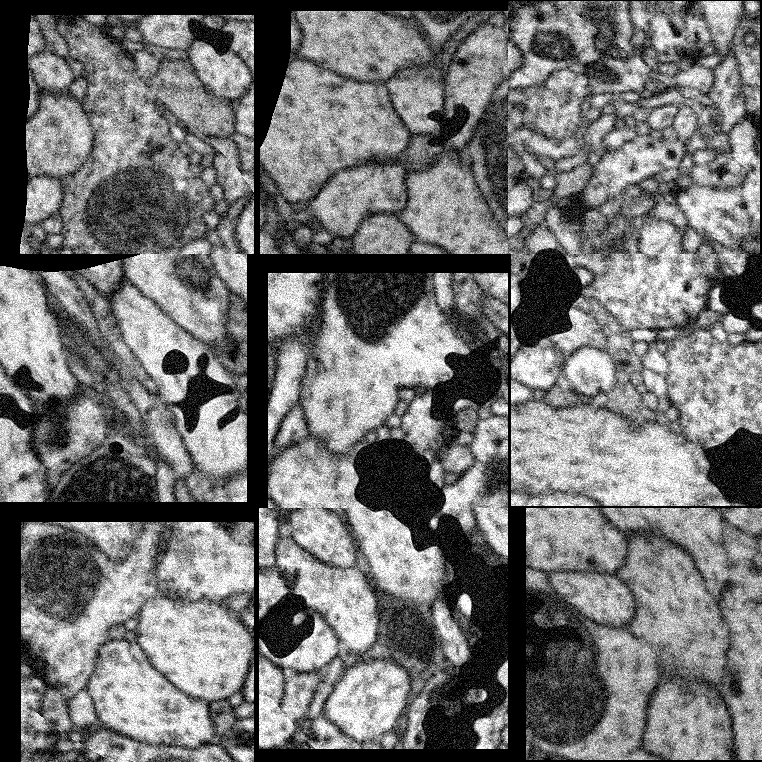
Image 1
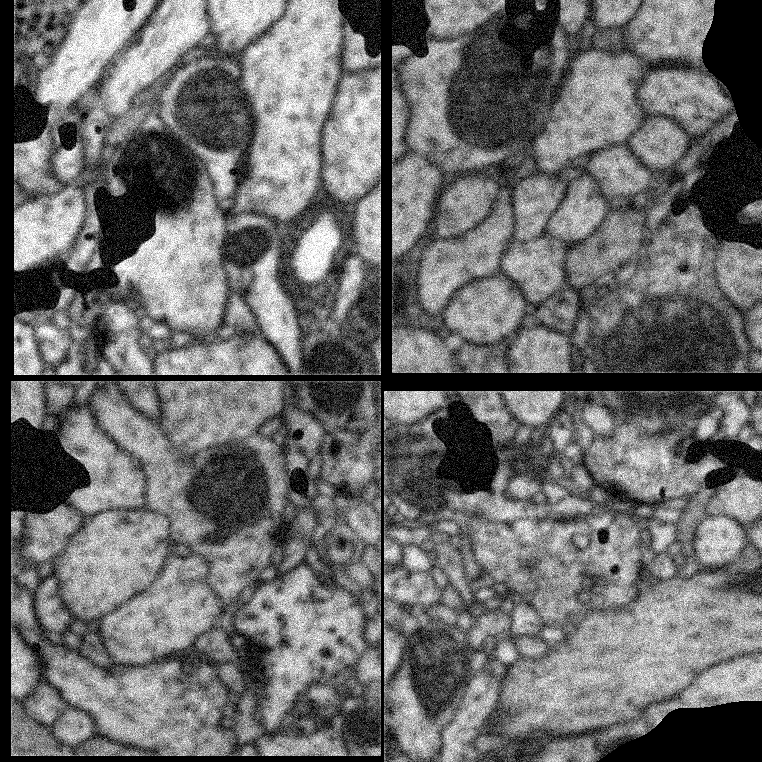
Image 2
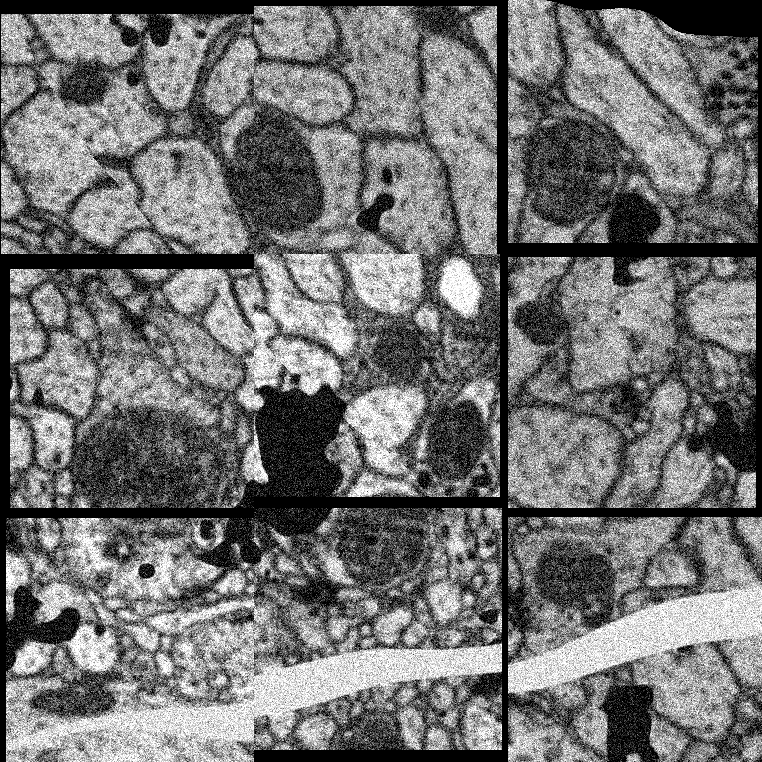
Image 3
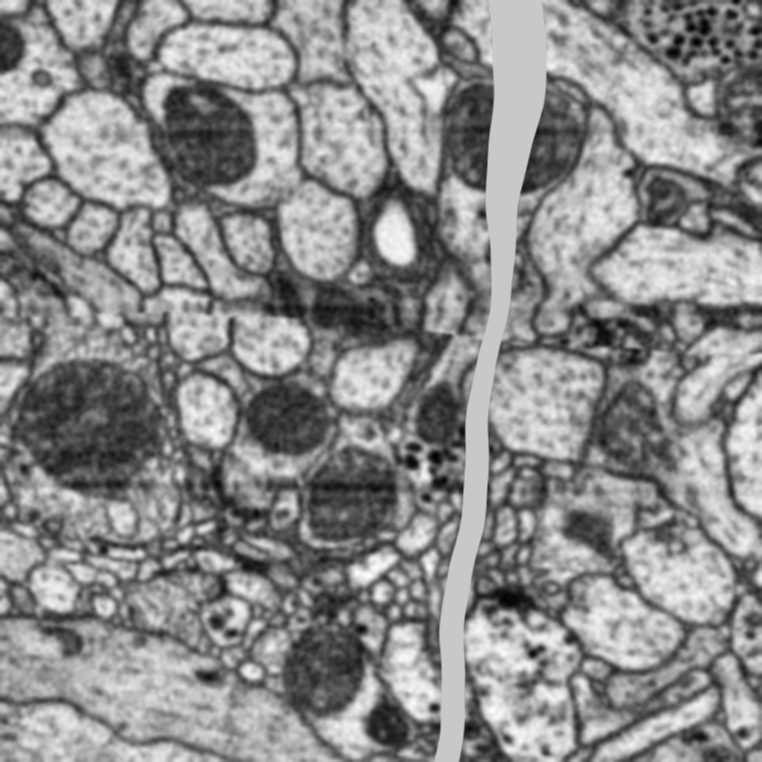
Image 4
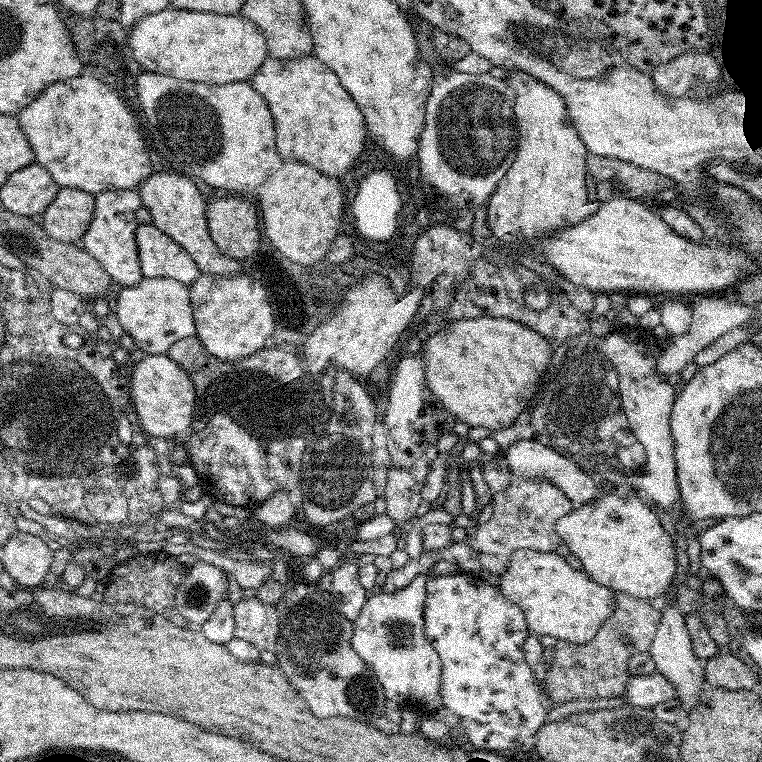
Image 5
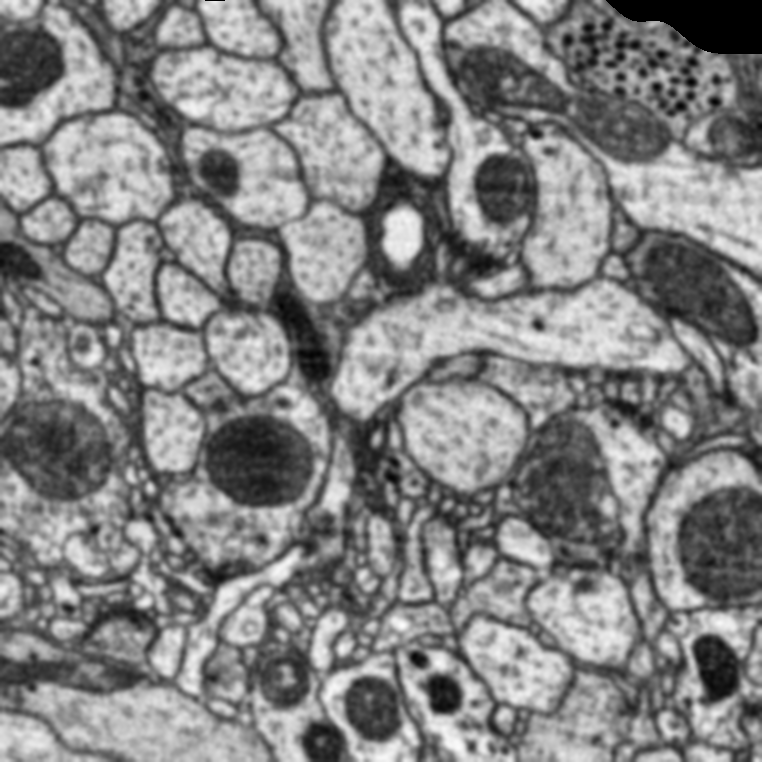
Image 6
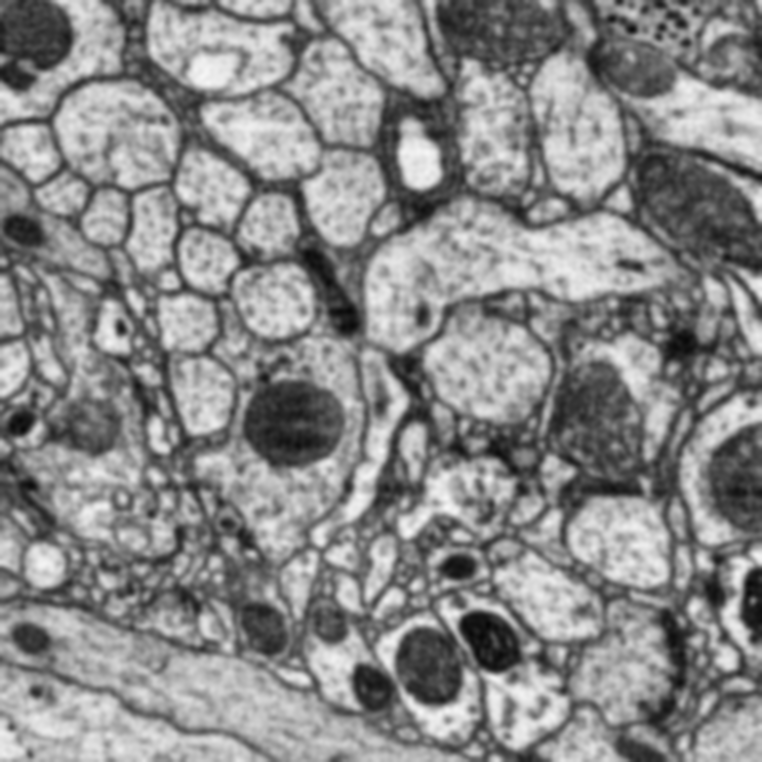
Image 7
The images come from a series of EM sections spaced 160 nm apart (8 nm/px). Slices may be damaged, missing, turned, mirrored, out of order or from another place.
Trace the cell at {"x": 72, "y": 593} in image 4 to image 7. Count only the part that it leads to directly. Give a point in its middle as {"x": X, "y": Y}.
{"x": 45, "y": 567}

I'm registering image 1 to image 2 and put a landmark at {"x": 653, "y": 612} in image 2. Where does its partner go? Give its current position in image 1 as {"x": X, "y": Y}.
{"x": 655, "y": 437}

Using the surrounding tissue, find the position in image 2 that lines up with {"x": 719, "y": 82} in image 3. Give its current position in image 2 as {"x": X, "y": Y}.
{"x": 66, "y": 13}

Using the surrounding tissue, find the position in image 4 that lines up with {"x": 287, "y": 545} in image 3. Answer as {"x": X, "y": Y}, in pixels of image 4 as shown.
{"x": 246, "y": 514}

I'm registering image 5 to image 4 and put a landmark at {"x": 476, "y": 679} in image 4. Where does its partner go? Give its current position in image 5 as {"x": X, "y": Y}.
{"x": 430, "y": 657}

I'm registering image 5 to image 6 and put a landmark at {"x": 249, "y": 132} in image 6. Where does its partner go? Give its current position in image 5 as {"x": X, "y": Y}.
{"x": 216, "y": 86}

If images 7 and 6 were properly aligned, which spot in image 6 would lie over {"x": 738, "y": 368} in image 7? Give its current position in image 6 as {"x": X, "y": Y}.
{"x": 706, "y": 439}

